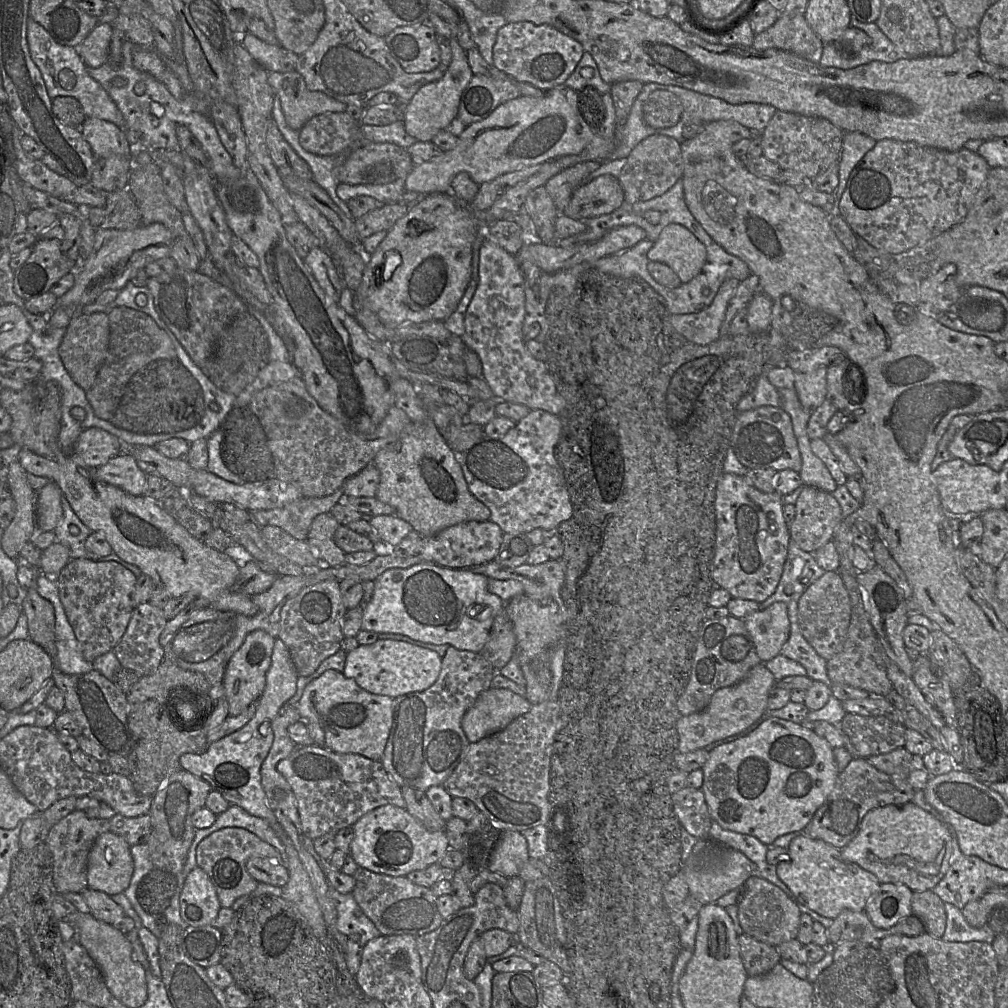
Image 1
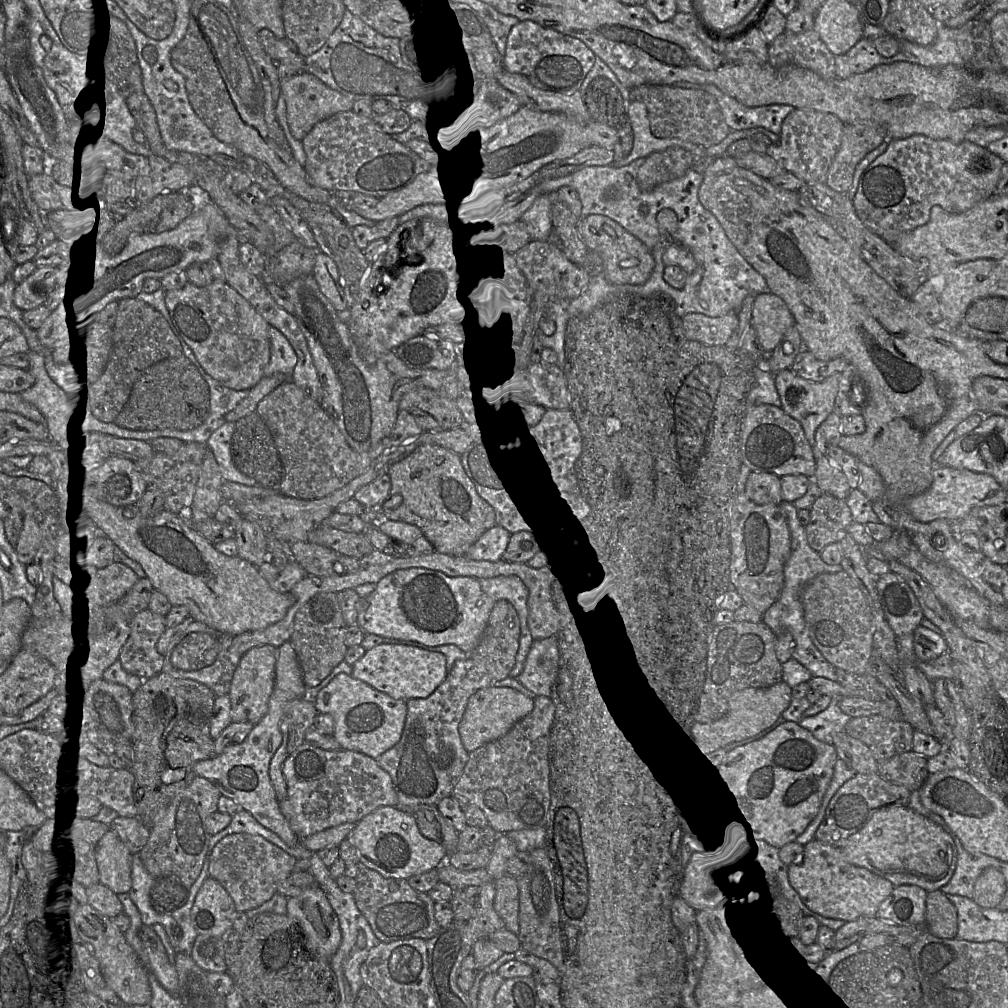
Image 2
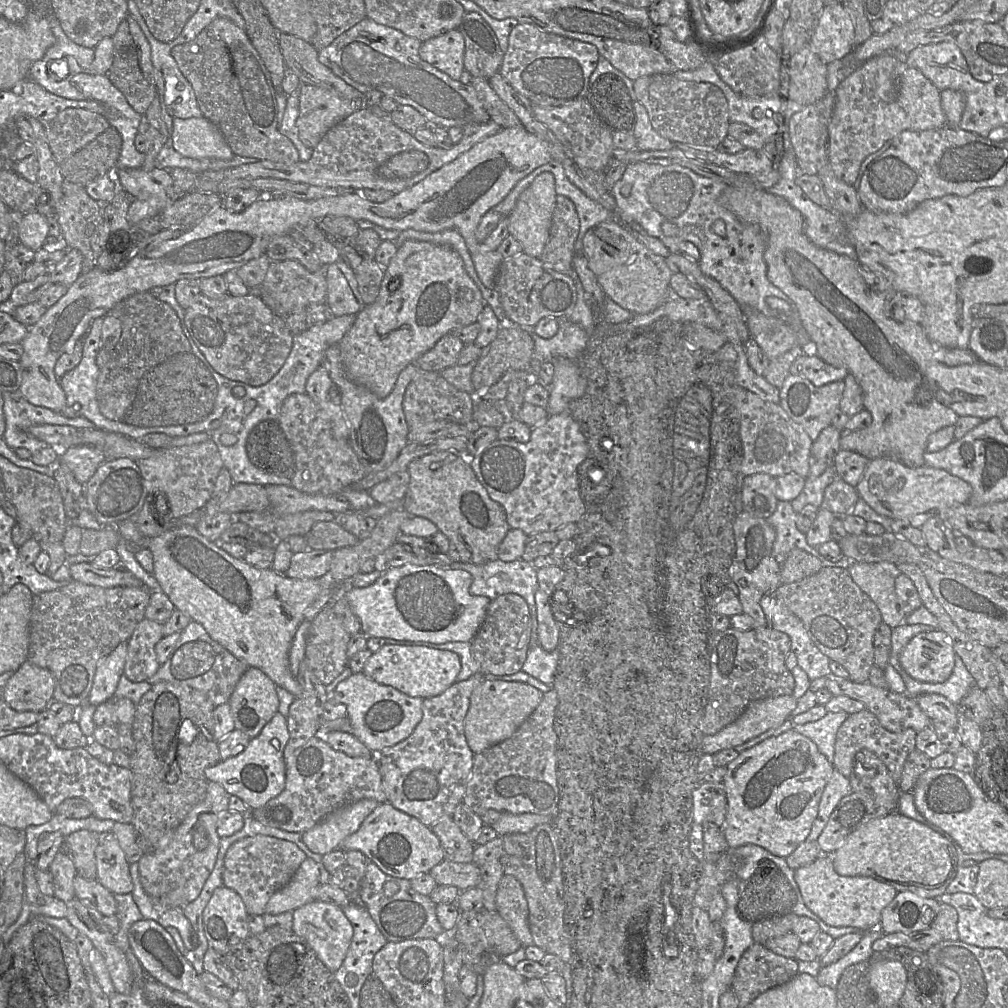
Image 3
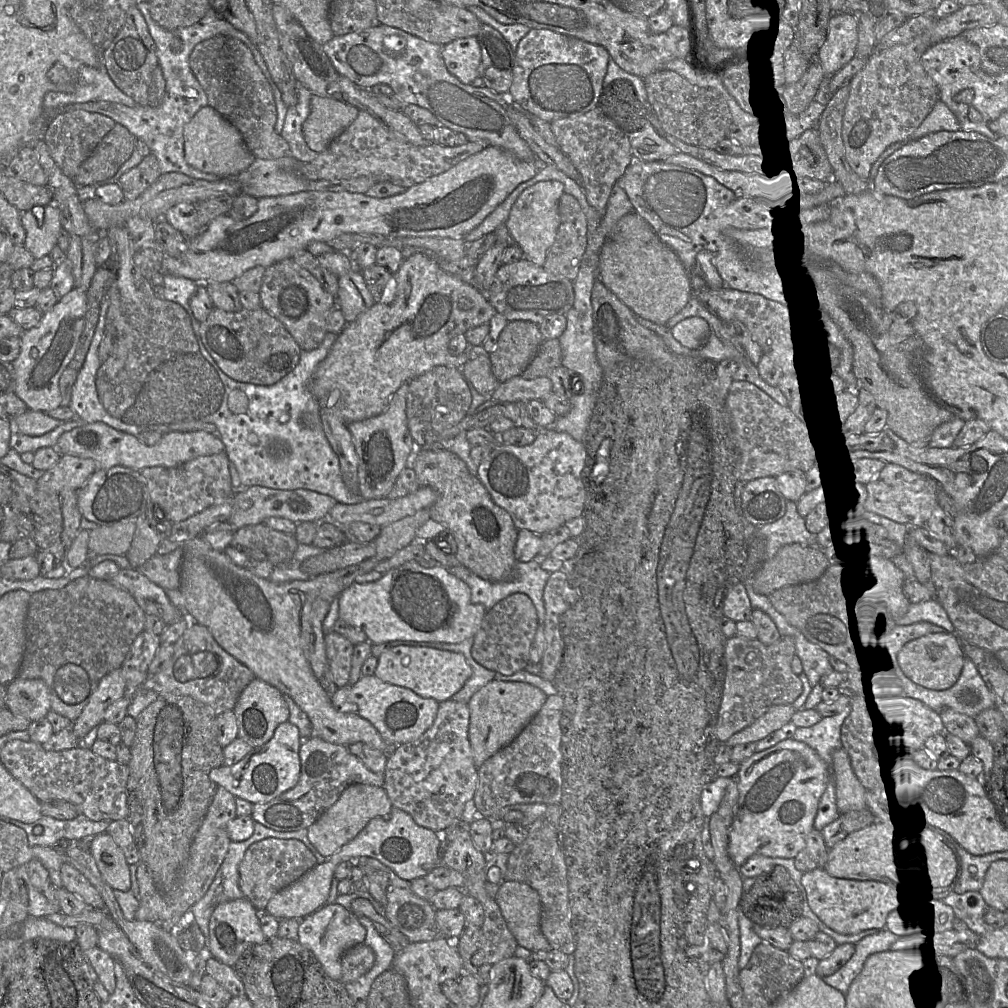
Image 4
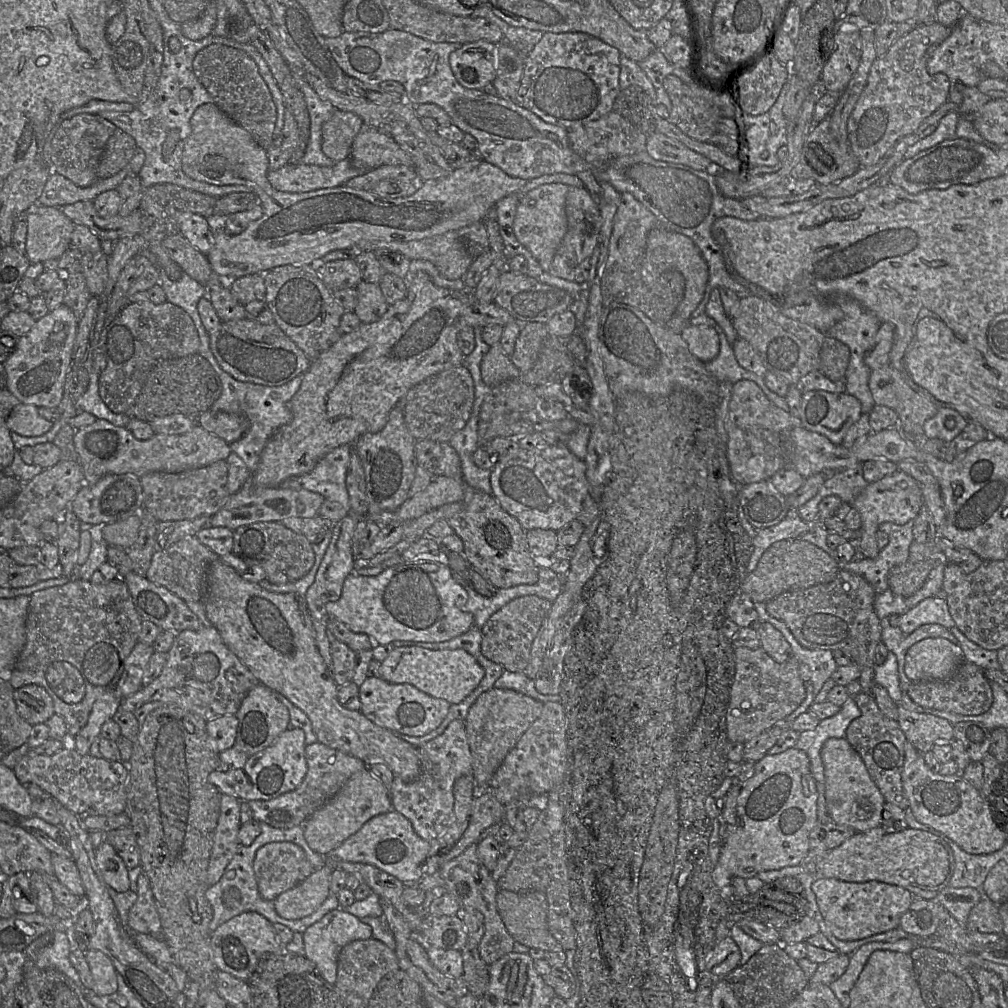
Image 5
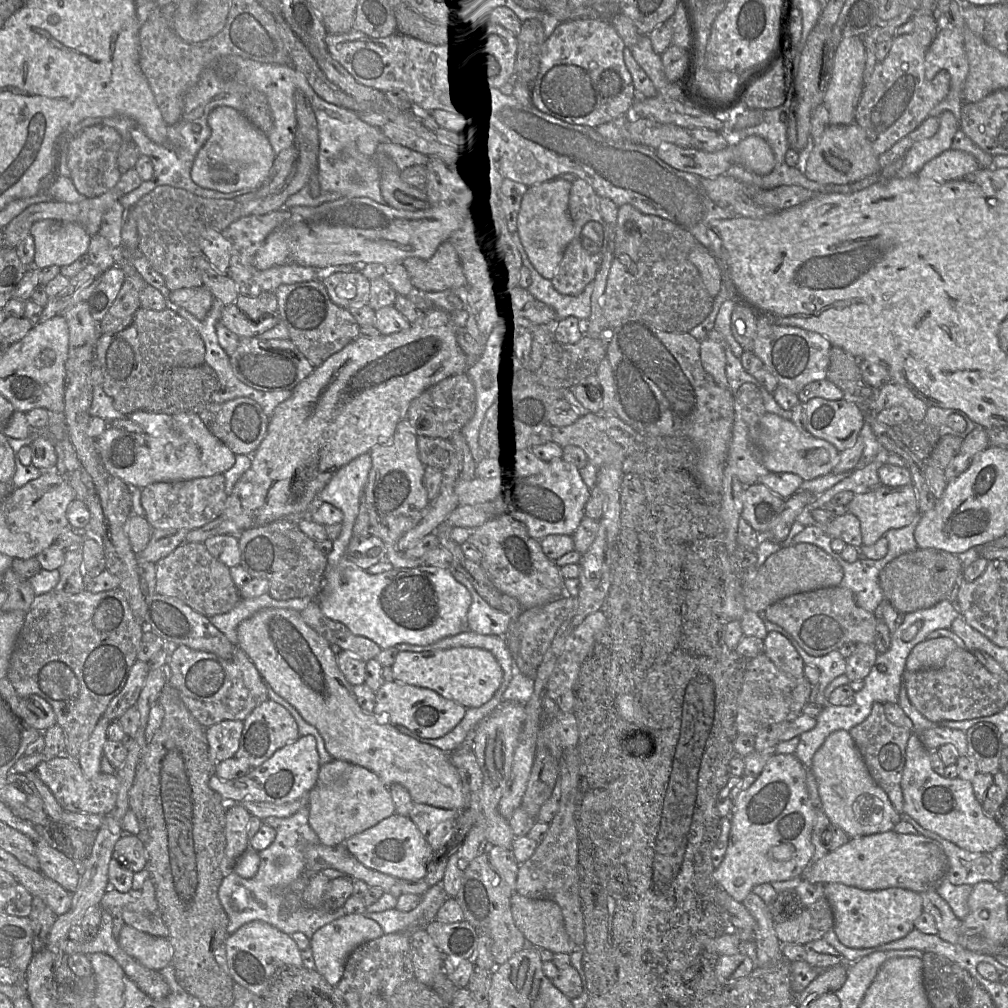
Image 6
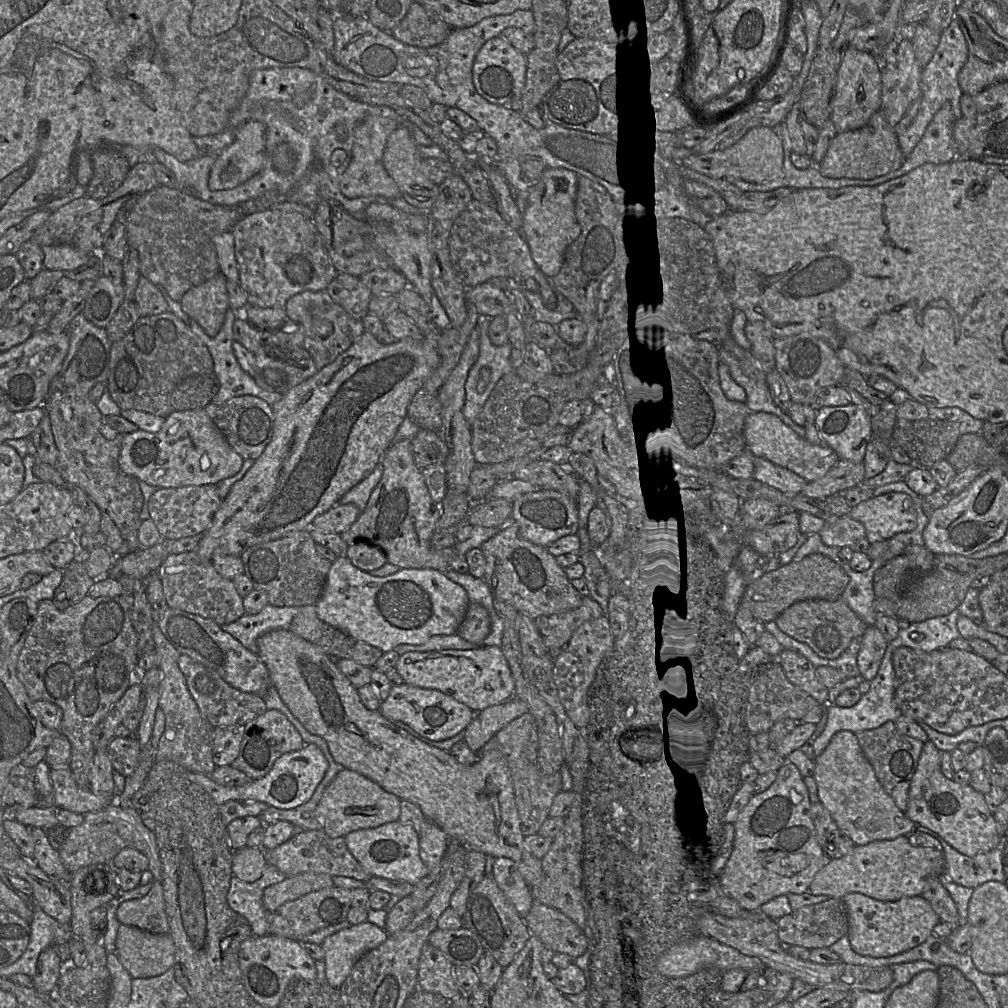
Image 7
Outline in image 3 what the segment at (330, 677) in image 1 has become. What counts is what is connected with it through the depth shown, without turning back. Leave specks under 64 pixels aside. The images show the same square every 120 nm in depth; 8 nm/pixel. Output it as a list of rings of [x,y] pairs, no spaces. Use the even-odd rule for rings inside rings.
[[[353,673],[341,681],[330,692],[328,701],[346,705],[351,724],[350,733],[366,745],[373,752],[373,756],[408,738],[423,715],[423,698],[410,697],[392,686],[379,684],[362,673]]]

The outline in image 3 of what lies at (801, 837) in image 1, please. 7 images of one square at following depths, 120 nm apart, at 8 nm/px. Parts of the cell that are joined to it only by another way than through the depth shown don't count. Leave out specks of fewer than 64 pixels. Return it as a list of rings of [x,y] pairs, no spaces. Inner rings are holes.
[[[828,854],[796,869],[794,878],[805,905],[823,922],[833,927],[854,927],[859,931],[878,929],[883,909],[898,893],[893,886],[871,877],[839,875],[834,869],[832,856]]]

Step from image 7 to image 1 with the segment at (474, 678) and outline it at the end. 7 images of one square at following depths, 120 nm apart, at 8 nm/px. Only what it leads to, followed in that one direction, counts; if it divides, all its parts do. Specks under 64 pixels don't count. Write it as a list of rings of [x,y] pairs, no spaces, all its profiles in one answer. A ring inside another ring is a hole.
[[[379,639],[372,645],[359,645],[346,653],[342,673],[372,694],[396,698],[424,691],[433,685],[441,671],[441,660],[440,655],[432,650],[406,642]]]

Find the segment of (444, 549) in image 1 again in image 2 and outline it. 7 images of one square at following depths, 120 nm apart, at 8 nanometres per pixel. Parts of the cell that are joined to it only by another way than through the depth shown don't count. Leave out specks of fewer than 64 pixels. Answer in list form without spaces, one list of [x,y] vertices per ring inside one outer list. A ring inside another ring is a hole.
[[[494,526],[484,532],[481,537],[465,552],[465,557],[476,561],[496,562],[503,558],[511,533],[502,526]]]

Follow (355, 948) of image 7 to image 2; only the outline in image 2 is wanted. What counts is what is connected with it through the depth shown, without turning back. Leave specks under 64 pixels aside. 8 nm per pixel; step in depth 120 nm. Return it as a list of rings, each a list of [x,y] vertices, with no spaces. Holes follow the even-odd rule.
[[[318,885],[288,898],[287,915],[302,927],[321,954],[331,958],[336,953],[342,939],[338,917]]]

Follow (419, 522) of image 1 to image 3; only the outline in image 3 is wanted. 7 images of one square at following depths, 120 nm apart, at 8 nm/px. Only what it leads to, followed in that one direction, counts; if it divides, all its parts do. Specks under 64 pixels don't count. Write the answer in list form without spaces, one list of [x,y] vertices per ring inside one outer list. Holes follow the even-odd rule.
[[[437,451],[411,461],[407,467],[410,476],[407,492],[402,500],[403,510],[434,523],[449,540],[448,556],[454,562],[482,565],[498,559],[498,547],[510,527],[502,506],[492,500],[473,472],[465,452]]]

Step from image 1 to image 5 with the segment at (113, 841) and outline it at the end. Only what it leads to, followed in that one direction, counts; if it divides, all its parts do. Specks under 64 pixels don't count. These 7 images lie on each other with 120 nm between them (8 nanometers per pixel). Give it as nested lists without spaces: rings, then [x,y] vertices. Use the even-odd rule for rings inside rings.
[[[105,841],[94,852],[105,883],[117,892],[128,891],[130,888],[129,869],[111,844]]]

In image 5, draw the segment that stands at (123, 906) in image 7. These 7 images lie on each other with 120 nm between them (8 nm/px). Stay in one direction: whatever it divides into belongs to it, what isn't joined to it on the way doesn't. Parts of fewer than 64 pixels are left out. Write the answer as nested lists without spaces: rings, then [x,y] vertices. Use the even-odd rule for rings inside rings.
[[[143,871],[138,876],[137,900],[128,914],[128,929],[131,933],[148,934],[162,938],[162,925],[148,877]]]

